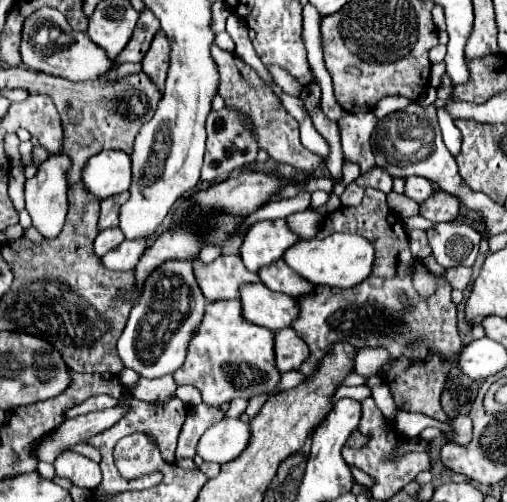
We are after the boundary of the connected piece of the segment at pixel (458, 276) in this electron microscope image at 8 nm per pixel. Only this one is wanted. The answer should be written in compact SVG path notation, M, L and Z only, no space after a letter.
M453 266L453 268L447 268L447 272L443 274L445 282L453 288L453 290L463 290L467 286L467 282L471 280L473 276L473 270L471 268L465 268L465 266Z

